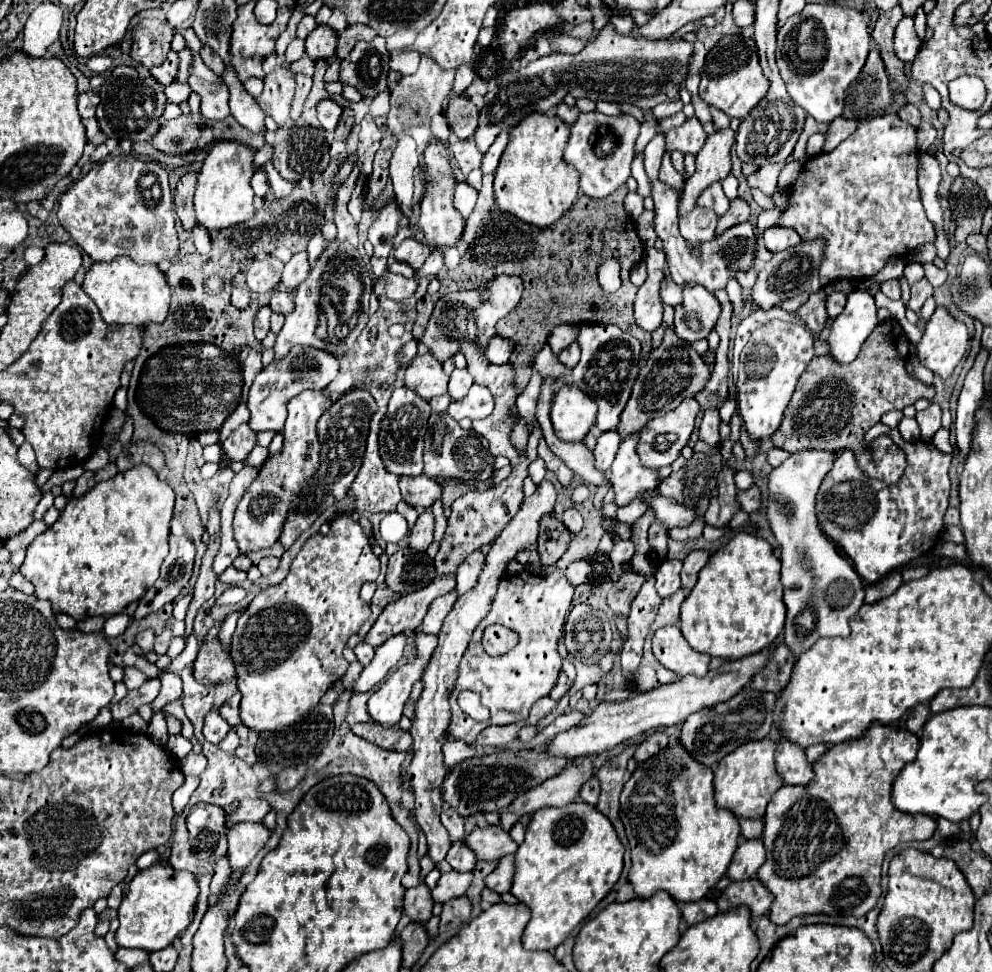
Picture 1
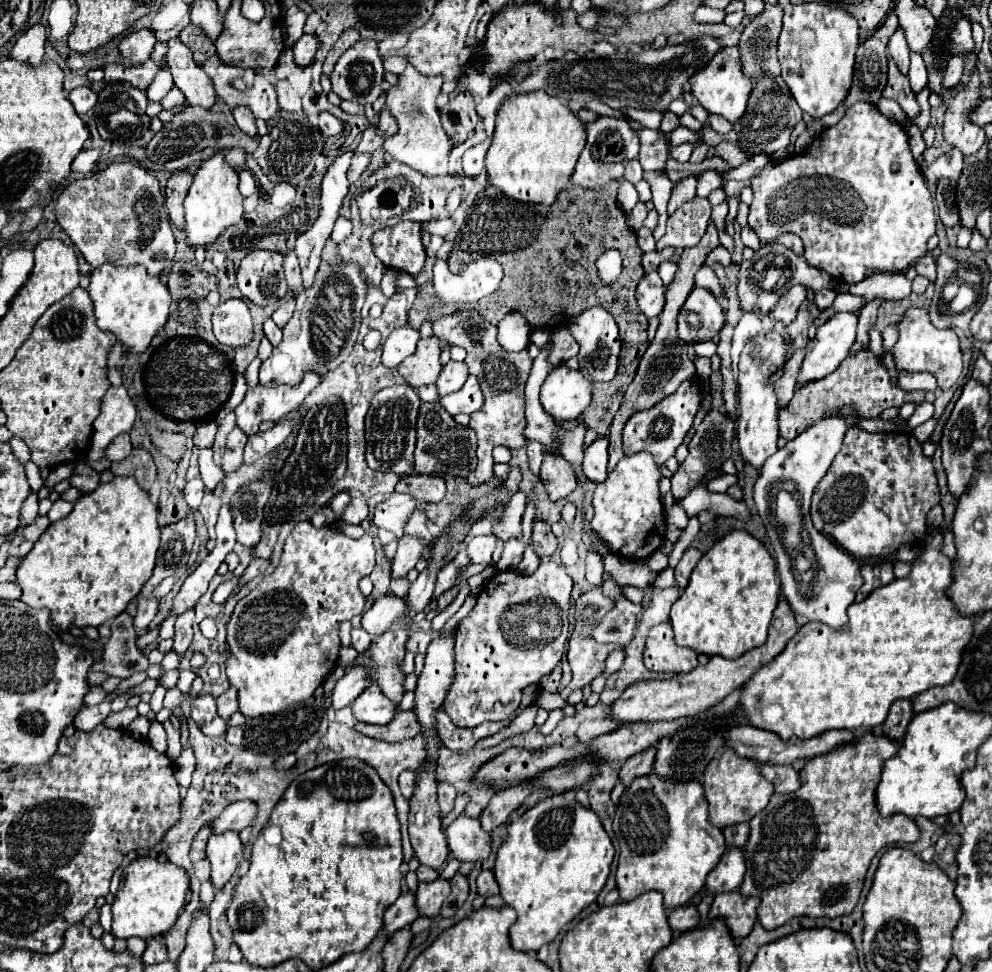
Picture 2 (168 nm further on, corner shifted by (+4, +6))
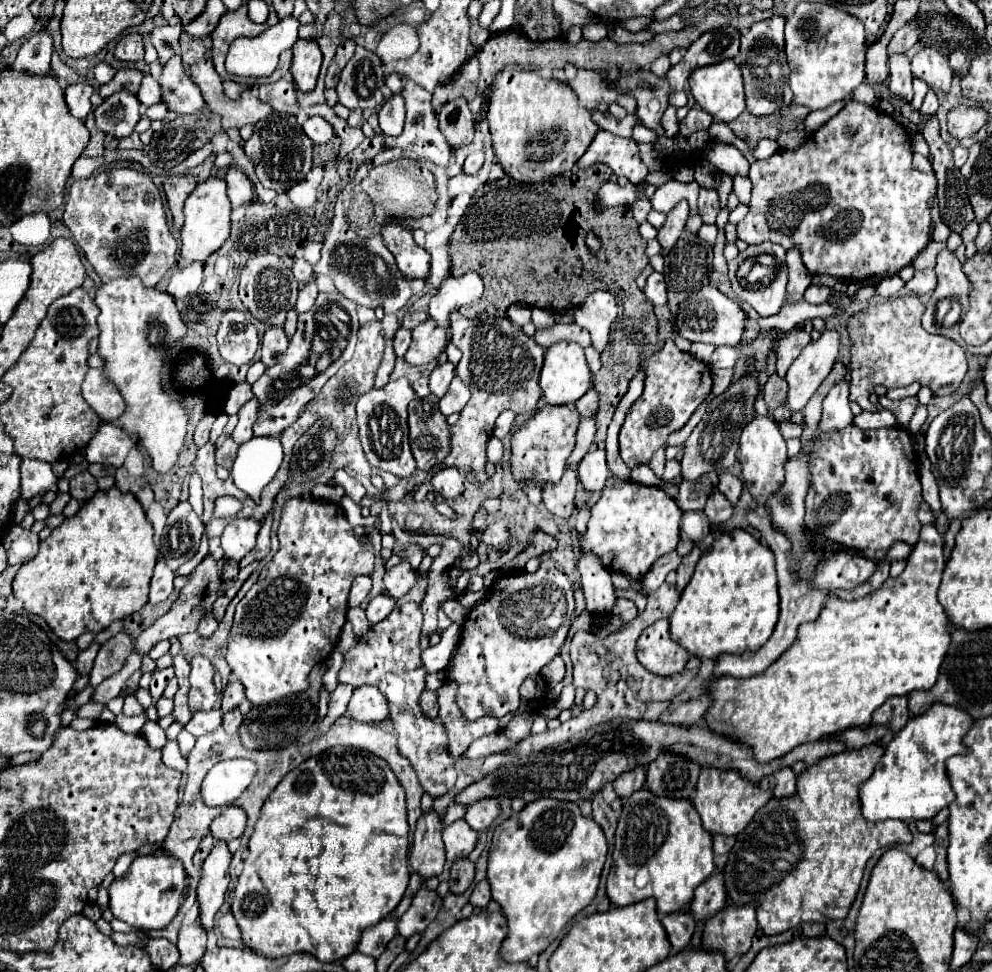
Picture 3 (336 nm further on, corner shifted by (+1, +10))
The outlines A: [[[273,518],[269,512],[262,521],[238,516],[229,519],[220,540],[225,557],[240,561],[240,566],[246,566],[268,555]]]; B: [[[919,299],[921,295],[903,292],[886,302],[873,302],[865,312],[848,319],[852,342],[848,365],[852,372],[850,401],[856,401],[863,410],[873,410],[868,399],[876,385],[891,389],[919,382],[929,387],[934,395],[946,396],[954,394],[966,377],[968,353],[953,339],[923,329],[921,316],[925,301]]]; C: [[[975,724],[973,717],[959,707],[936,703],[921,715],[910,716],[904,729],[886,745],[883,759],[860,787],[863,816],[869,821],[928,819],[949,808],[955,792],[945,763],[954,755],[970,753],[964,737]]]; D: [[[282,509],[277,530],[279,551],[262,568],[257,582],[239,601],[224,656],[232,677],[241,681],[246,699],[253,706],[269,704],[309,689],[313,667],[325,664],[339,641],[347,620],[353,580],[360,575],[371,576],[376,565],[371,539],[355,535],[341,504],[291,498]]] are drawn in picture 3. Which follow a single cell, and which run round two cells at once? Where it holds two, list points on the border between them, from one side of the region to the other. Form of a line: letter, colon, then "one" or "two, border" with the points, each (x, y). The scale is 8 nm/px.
A: two, border (262, 521), (253, 547), (239, 560)
B: one
C: one
D: one

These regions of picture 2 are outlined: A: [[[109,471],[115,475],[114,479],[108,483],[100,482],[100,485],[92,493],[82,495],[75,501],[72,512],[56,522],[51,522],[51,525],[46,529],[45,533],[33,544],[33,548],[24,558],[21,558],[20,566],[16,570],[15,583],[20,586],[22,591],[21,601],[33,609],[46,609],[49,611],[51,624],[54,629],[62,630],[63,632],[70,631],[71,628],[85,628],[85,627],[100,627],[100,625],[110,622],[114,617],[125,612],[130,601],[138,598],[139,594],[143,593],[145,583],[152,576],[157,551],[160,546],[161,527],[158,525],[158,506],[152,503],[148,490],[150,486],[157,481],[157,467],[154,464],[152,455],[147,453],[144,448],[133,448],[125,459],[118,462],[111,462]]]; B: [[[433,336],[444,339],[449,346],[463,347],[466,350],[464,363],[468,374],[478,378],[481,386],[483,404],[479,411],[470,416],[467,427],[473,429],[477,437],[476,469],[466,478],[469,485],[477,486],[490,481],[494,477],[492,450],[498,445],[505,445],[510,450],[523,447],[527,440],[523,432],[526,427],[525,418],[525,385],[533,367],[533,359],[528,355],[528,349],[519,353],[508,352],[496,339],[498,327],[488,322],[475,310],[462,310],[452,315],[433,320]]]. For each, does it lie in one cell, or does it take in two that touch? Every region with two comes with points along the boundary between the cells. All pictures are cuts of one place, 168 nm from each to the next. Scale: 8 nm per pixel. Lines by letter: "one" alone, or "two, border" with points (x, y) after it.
A: two, border (115, 476), (131, 476), (147, 492)
B: one

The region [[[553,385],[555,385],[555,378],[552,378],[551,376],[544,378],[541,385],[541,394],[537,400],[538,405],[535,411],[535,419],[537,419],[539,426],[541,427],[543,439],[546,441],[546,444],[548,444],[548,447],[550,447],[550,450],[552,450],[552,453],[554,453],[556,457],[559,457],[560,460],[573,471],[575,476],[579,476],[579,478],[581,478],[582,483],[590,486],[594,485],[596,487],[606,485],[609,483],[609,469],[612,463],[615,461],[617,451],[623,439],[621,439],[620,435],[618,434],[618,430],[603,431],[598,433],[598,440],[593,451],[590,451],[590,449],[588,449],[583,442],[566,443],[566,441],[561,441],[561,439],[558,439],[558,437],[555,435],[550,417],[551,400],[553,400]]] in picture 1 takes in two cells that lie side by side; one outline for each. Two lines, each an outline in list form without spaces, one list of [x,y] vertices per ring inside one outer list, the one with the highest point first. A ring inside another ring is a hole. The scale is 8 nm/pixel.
[[[551,376],[544,378],[541,385],[541,394],[537,400],[535,419],[541,427],[543,439],[552,453],[559,457],[573,471],[575,476],[581,478],[582,483],[596,487],[606,485],[609,483],[608,473],[596,468],[594,452],[590,451],[585,443],[566,443],[555,435],[550,417],[553,385],[555,385],[555,378]]]
[[[618,430],[598,433],[597,439],[596,447],[593,450],[595,466],[608,473],[623,439],[618,434]]]

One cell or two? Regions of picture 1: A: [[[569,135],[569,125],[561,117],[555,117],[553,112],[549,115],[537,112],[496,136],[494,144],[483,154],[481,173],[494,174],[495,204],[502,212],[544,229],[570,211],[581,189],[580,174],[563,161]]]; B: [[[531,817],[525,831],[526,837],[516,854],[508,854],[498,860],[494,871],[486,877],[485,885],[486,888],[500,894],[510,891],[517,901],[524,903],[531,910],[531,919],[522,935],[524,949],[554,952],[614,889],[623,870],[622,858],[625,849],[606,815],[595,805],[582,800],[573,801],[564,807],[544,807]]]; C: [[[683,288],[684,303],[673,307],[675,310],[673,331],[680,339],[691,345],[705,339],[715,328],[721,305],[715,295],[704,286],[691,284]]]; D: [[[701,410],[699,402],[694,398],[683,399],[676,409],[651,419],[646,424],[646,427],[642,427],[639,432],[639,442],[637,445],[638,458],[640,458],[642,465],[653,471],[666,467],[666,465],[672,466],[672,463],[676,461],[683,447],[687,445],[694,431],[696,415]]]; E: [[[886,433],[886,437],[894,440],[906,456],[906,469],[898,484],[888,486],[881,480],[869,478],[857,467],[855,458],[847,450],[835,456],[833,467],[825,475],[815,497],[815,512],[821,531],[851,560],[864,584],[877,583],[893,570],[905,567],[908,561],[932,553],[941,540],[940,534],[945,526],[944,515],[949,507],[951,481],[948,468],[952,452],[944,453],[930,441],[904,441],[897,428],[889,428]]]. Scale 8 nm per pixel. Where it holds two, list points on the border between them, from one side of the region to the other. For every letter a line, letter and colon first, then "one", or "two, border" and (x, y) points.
A: two, border (509, 130), (508, 142), (499, 158), (494, 173)
B: two, border (515, 854), (515, 870), (510, 890)
C: one
D: one
E: one

